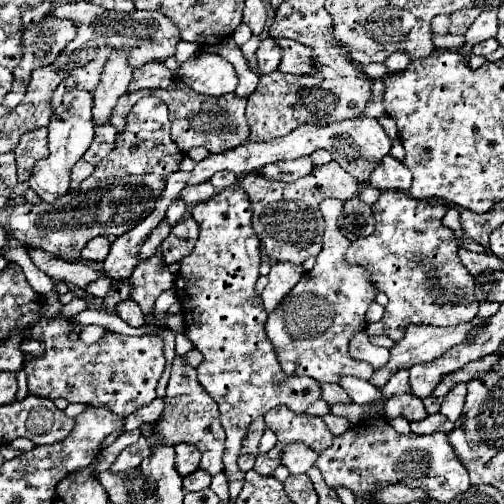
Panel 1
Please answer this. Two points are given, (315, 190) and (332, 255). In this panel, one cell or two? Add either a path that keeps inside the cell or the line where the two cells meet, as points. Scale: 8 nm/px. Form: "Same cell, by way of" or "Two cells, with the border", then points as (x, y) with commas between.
Two cells, with the border (316, 257), (318, 257), (320, 250), (322, 250), (325, 232), (325, 220), (319, 210), (319, 206), (325, 199), (341, 200), (343, 203)

